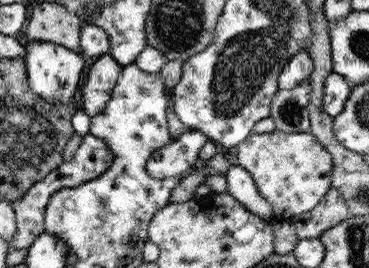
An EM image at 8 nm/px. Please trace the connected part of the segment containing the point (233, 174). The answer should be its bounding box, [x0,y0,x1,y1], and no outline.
[226,166,272,221]

